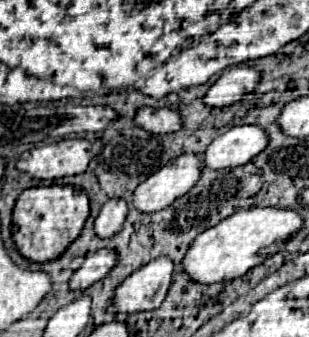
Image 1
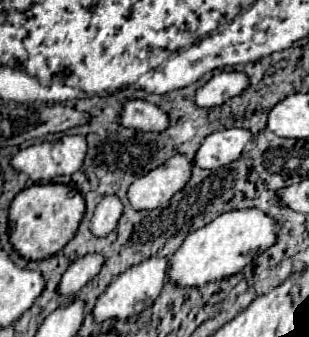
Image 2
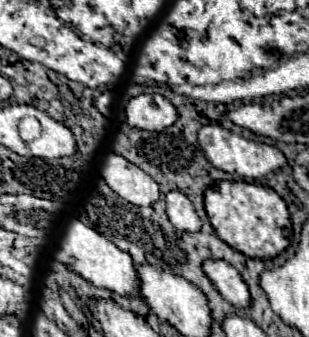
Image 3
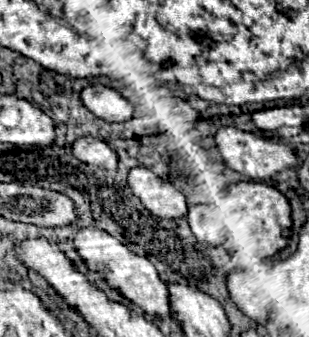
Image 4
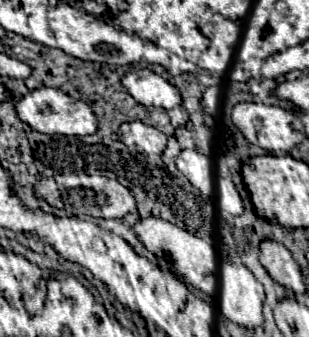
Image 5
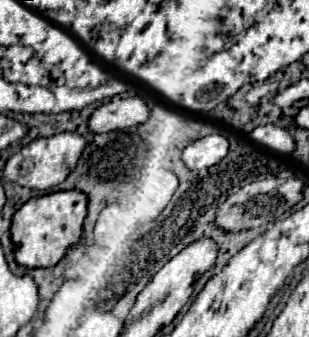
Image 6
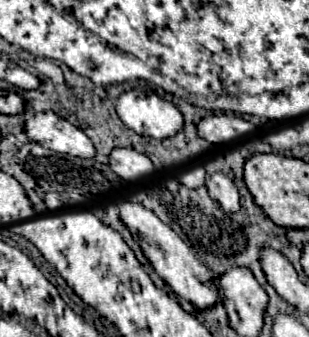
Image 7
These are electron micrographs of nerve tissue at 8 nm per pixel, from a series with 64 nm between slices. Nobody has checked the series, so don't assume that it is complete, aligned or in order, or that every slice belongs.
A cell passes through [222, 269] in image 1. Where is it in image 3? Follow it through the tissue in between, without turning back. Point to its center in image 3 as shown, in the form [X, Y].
[100, 263]

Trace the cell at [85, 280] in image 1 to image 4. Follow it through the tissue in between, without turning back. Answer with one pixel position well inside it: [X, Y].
[244, 290]

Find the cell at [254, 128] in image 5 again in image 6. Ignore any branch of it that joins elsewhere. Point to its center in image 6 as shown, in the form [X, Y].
[44, 165]

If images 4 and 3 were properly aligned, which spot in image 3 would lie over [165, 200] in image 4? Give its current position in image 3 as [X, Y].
[143, 185]

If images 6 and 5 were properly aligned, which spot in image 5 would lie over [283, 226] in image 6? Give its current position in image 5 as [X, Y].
[82, 224]

